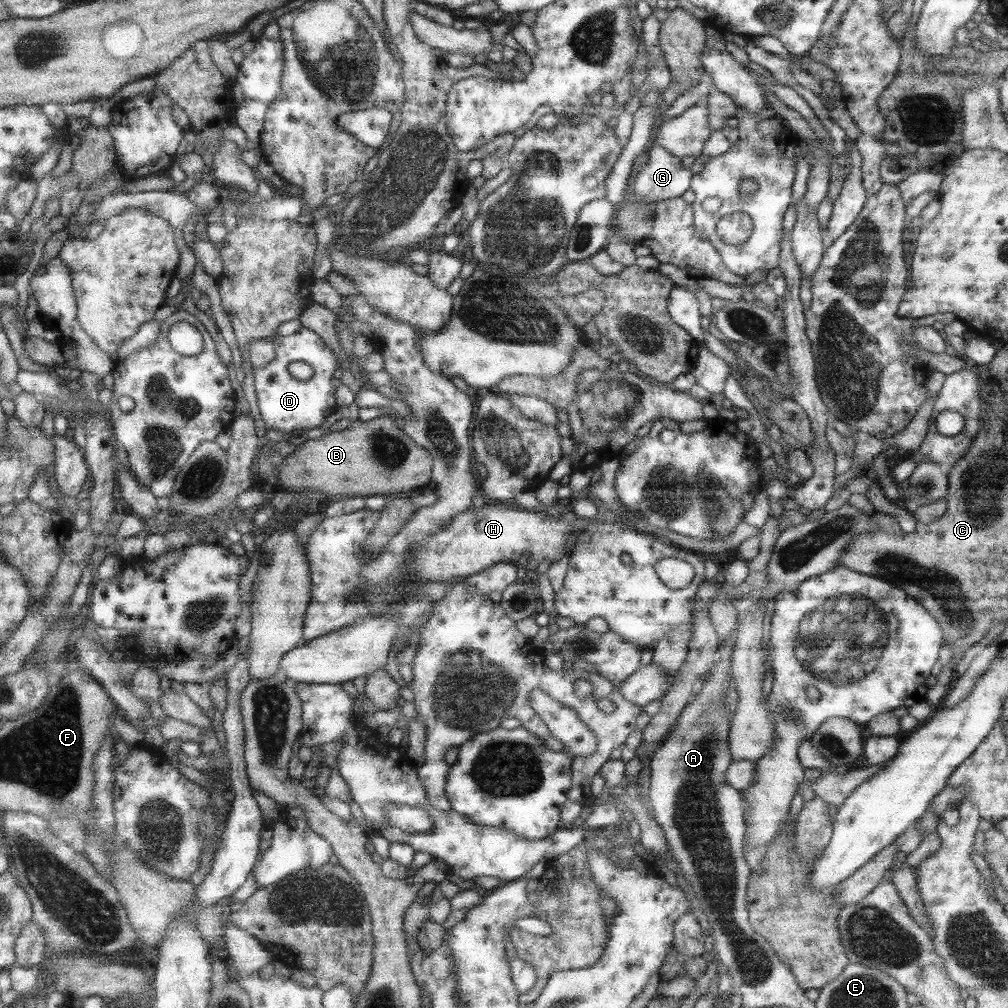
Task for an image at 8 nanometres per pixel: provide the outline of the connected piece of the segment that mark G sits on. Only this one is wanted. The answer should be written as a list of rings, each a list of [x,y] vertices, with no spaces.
[[[655,143],[649,144],[645,165],[639,168],[639,172],[633,176],[633,180],[627,183],[627,192],[640,203],[652,203],[666,198],[680,197],[688,189],[692,174],[689,168],[685,169],[679,163],[679,159],[671,156],[667,150]]]

